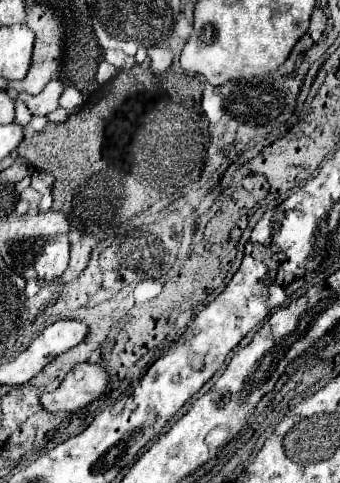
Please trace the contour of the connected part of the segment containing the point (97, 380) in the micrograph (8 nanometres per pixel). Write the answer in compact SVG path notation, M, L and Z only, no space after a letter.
M83 362L77 364L55 392L43 394L41 404L49 412L75 412L99 398L109 384L109 374L103 366Z

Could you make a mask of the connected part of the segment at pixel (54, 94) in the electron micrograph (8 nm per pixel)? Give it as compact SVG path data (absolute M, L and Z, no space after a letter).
M51 80L41 94L25 94L21 92L17 98L27 104L31 114L49 114L59 108L59 96L63 94L65 84L61 80Z

